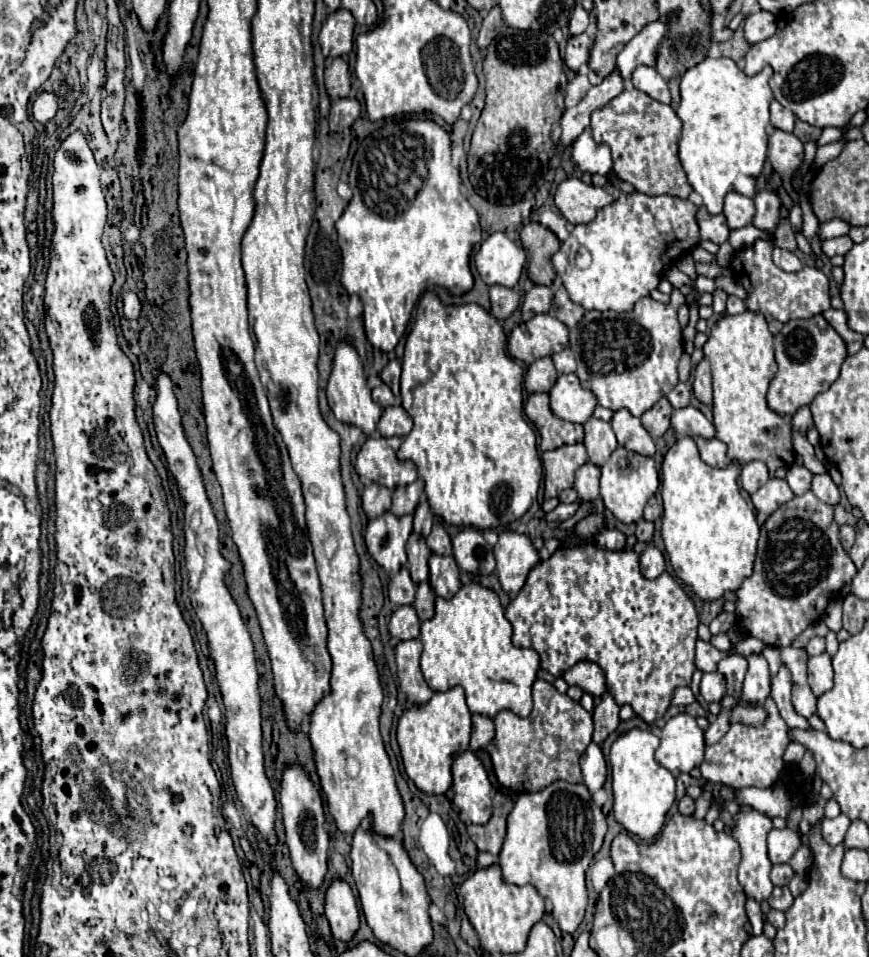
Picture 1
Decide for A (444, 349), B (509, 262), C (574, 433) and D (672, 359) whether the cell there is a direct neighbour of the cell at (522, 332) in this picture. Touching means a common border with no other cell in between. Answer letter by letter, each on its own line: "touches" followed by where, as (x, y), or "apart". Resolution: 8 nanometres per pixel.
A: touches (507, 351)
B: apart
C: apart
D: touches (568, 337)

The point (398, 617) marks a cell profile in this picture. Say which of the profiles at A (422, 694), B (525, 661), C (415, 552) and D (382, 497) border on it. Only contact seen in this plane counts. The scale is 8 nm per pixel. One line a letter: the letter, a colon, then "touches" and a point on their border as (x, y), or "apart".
A: touches (409, 639)
B: touches (419, 630)
C: apart
D: apart

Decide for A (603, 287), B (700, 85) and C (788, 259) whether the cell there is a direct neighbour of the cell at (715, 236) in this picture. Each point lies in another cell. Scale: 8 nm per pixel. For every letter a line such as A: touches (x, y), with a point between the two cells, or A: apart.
A: touches (698, 224)
B: touches (710, 212)
C: apart

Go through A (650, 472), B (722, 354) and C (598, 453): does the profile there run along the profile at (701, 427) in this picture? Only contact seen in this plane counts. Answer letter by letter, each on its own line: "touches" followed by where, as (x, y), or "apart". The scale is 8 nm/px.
A: apart
B: touches (714, 428)
C: apart

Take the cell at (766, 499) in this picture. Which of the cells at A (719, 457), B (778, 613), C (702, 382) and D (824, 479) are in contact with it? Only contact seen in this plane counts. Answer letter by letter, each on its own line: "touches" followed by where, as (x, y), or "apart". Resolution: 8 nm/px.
A: apart
B: touches (781, 505)
C: apart
D: apart

